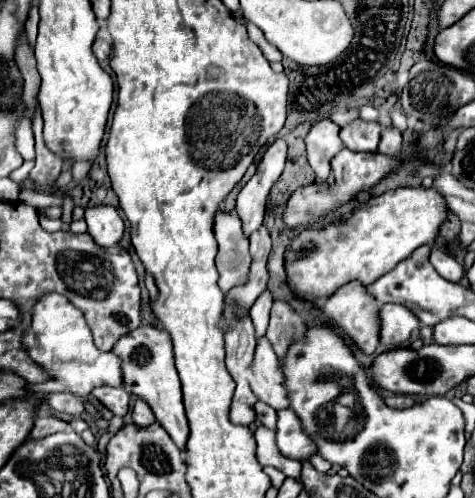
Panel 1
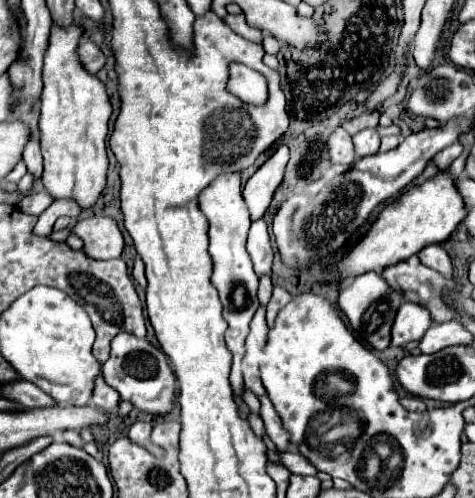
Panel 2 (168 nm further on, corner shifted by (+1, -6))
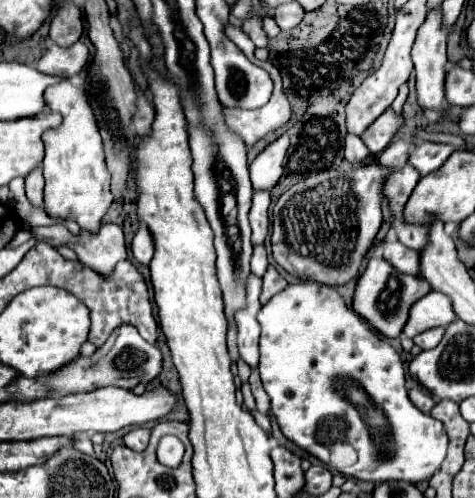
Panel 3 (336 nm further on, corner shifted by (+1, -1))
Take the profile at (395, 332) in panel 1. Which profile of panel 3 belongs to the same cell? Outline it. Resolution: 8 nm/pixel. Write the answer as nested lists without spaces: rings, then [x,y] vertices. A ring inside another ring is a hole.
[[[431,291],[429,295],[419,299],[411,307],[409,321],[403,329],[403,335],[415,337],[415,335],[419,335],[427,329],[433,329],[433,327],[447,327],[455,319],[457,317],[455,317],[451,299],[439,291]]]

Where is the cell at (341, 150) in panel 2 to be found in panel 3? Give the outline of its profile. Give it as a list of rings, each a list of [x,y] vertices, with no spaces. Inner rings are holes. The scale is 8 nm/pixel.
[[[347,135],[347,139],[345,139],[345,159],[349,163],[361,163],[369,155],[371,155],[369,149],[365,147],[365,143],[357,135]]]

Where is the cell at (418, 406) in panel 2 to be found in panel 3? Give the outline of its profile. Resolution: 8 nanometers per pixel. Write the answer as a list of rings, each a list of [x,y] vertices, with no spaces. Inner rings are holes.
[[[411,389],[409,391],[409,397],[411,397],[411,403],[417,407],[417,409],[421,409],[421,411],[425,411],[425,413],[429,413],[431,409],[433,409],[433,397],[425,391],[425,389]]]

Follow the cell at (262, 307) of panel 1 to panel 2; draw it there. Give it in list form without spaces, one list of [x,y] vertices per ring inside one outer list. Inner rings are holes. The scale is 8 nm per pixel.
[[[263,276],[263,278],[259,280],[259,304],[261,304],[261,306],[267,306],[271,294],[273,294],[271,278],[269,278],[269,276]]]

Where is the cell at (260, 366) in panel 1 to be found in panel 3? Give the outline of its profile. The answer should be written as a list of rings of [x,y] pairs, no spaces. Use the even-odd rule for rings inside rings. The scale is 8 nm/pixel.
[[[249,273],[247,283],[245,283],[245,305],[235,313],[235,321],[237,321],[237,347],[239,347],[239,355],[243,361],[247,361],[251,367],[257,367],[259,361],[259,321],[257,321],[257,313],[261,309],[259,303],[259,293],[261,293],[261,279],[253,273]]]

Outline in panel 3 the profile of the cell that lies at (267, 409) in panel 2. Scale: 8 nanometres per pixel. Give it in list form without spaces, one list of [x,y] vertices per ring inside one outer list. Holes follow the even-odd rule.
[[[251,369],[251,377],[249,377],[249,383],[251,383],[251,391],[253,391],[253,397],[257,401],[257,409],[261,413],[269,413],[271,405],[269,405],[269,397],[261,385],[261,379],[259,379],[259,371],[257,369]]]

